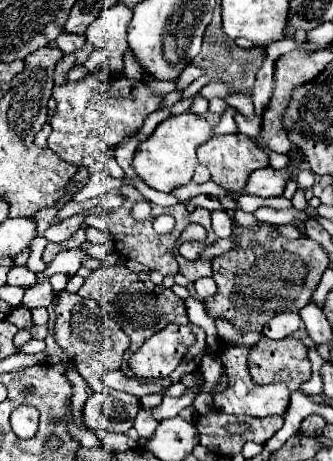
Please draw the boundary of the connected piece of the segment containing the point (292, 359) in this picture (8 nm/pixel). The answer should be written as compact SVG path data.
M261 338L261 342L251 348L249 372L255 384L271 384L277 380L293 392L311 378L311 362L305 344L297 338Z

